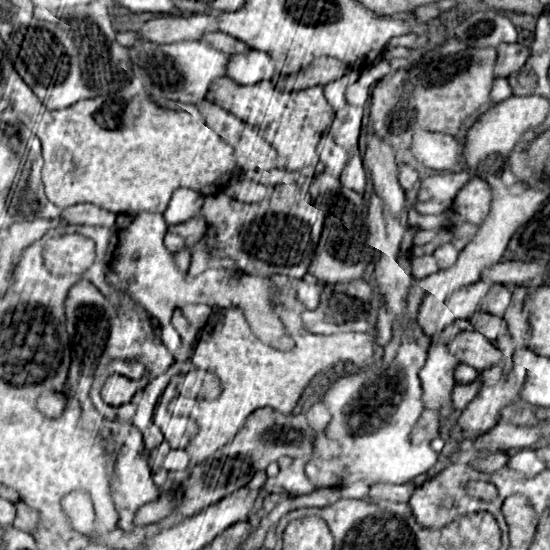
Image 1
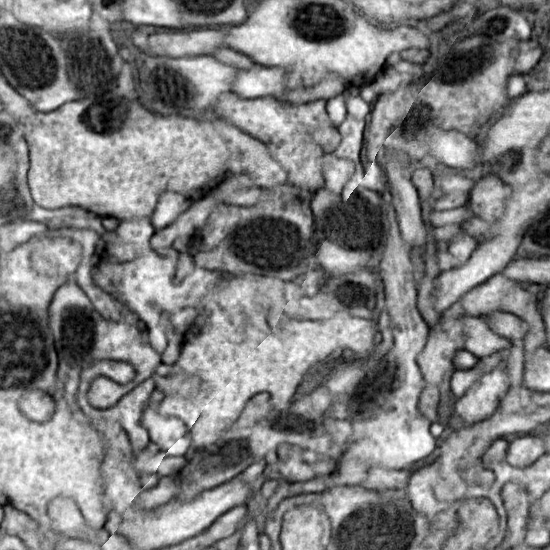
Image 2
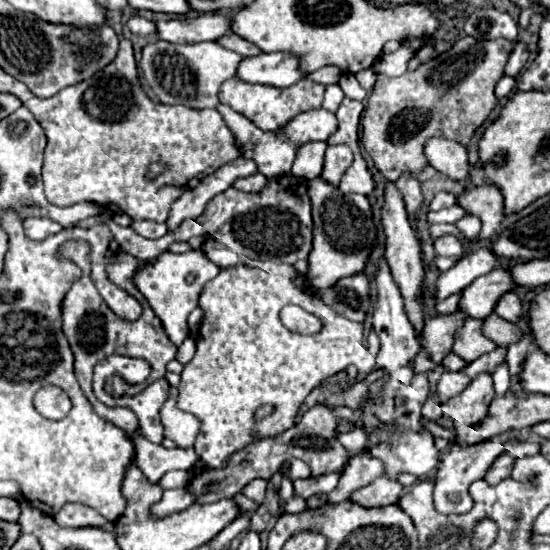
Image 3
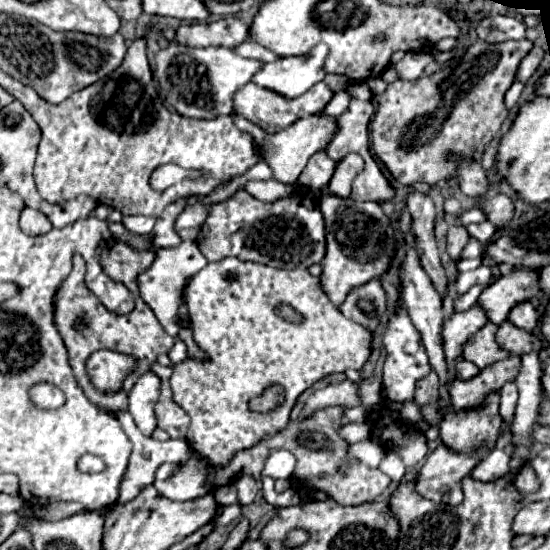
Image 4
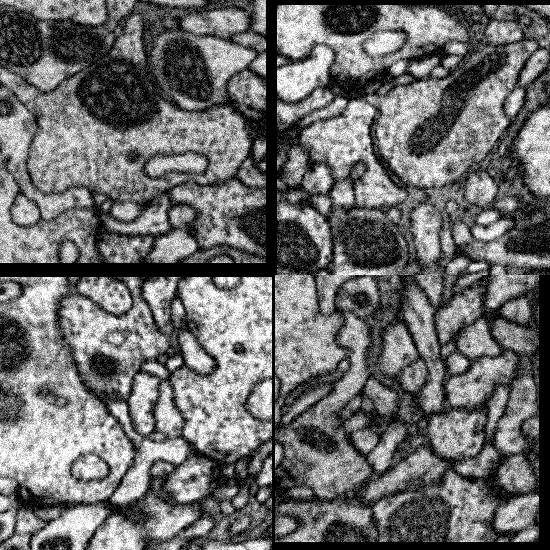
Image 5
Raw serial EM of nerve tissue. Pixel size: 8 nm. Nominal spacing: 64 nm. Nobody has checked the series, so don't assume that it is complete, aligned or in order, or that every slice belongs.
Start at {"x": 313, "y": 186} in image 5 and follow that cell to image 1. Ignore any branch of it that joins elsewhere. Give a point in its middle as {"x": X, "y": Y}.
{"x": 294, "y": 123}

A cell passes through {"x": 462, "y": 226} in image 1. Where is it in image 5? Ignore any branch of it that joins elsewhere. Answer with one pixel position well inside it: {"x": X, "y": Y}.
{"x": 510, "y": 204}

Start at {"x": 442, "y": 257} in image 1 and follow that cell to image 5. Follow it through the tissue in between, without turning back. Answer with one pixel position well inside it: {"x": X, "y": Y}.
{"x": 462, "y": 234}

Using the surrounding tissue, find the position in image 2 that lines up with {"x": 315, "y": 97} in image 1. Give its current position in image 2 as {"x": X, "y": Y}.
{"x": 316, "y": 111}

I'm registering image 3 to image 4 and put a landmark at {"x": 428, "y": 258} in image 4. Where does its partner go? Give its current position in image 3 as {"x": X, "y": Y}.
{"x": 419, "y": 252}

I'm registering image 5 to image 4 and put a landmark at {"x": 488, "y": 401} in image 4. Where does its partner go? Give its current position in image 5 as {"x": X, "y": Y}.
{"x": 477, "y": 393}

